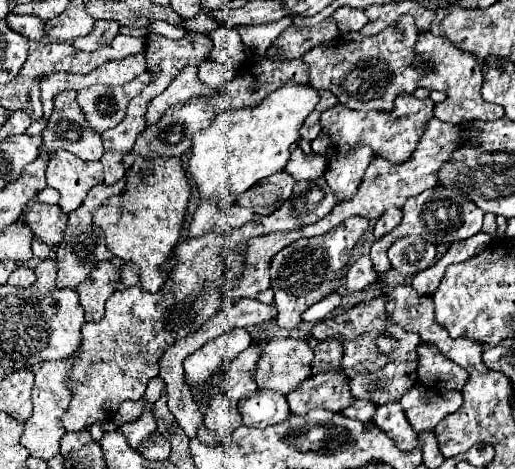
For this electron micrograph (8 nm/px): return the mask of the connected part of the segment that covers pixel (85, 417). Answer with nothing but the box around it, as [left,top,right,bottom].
[63,176,337,432]

